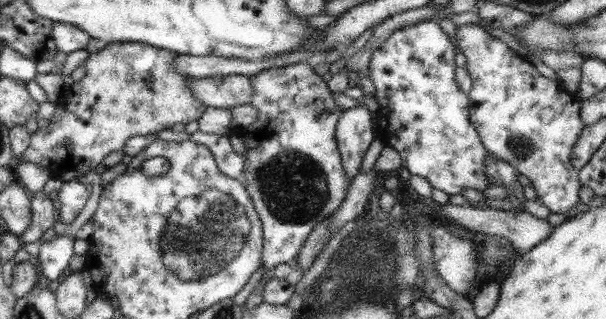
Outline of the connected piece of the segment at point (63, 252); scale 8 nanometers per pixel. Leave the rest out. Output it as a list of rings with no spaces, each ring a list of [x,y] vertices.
[[[59,235],[59,237],[53,237],[49,241],[45,241],[39,249],[39,273],[43,277],[47,277],[47,281],[55,281],[63,271],[69,269],[67,261],[71,259],[73,255],[73,237],[67,237],[65,235]]]

